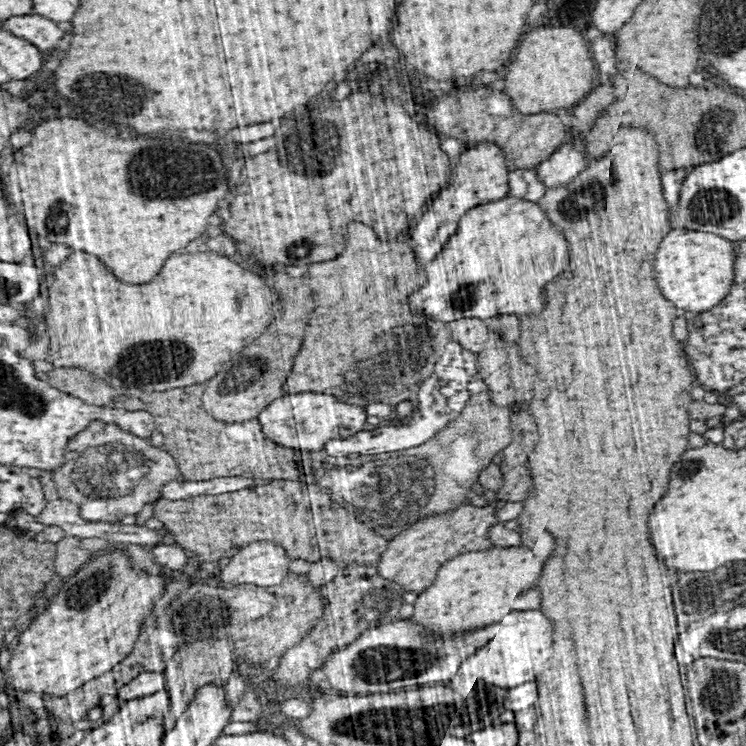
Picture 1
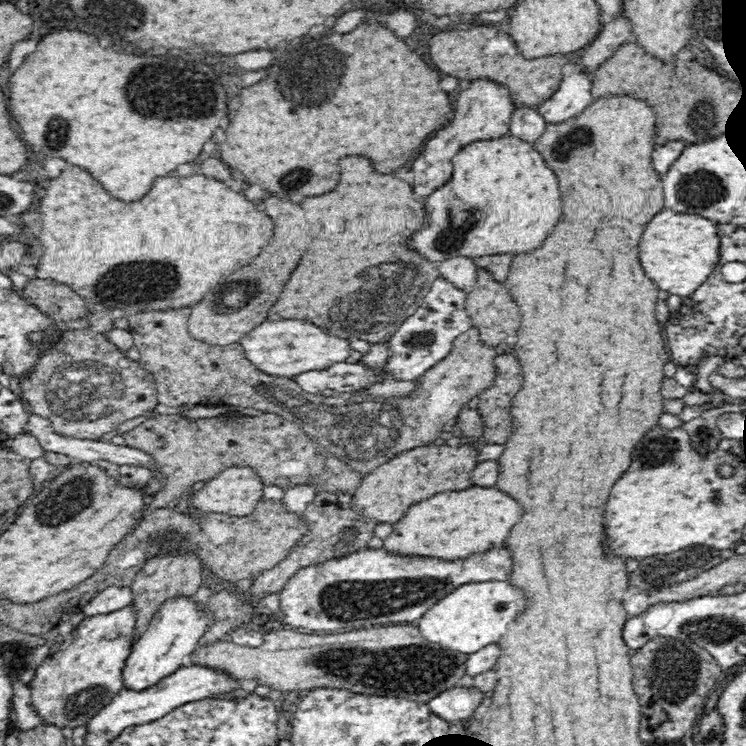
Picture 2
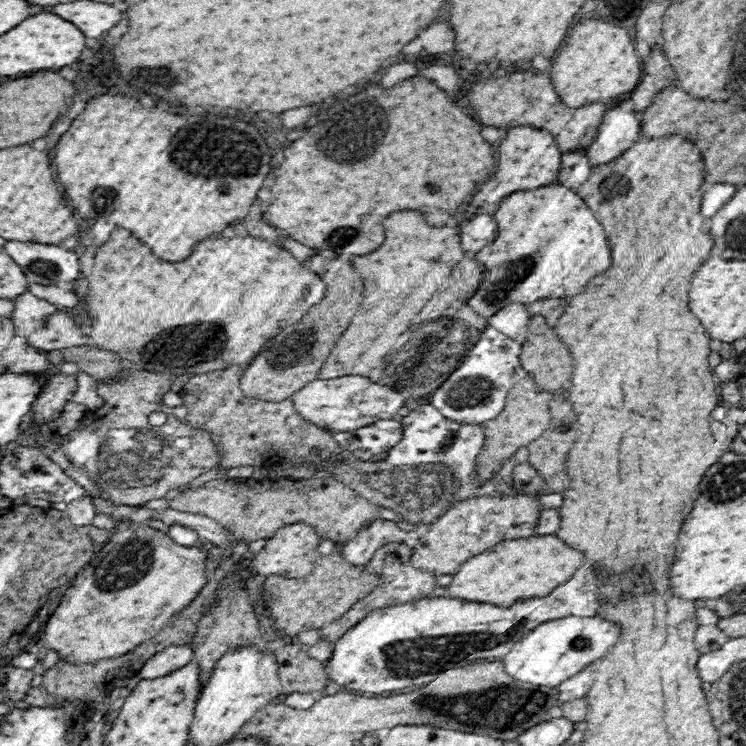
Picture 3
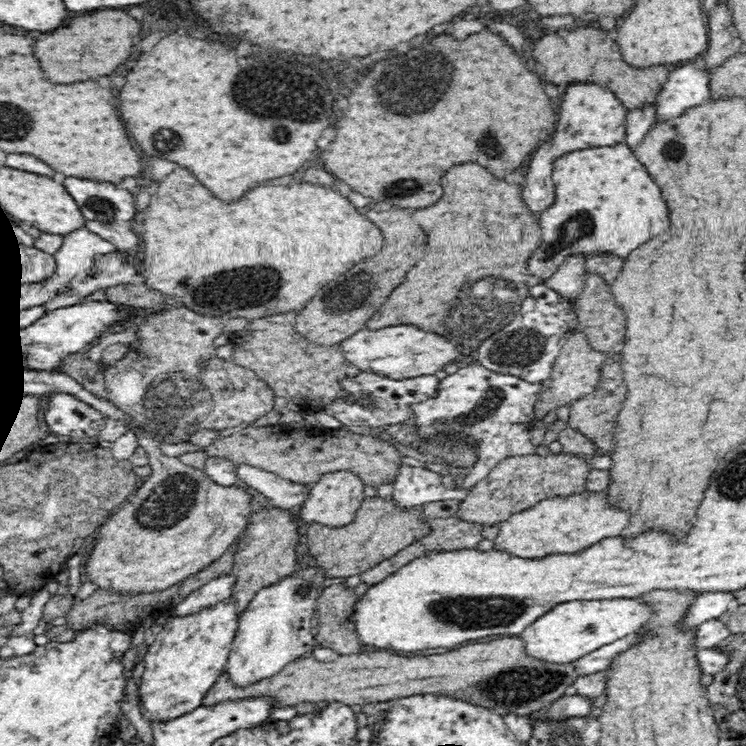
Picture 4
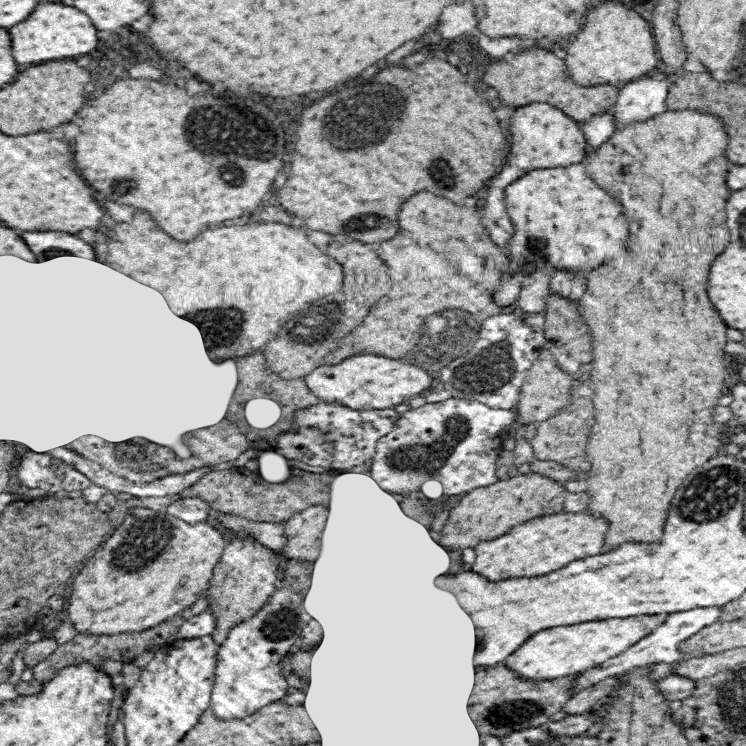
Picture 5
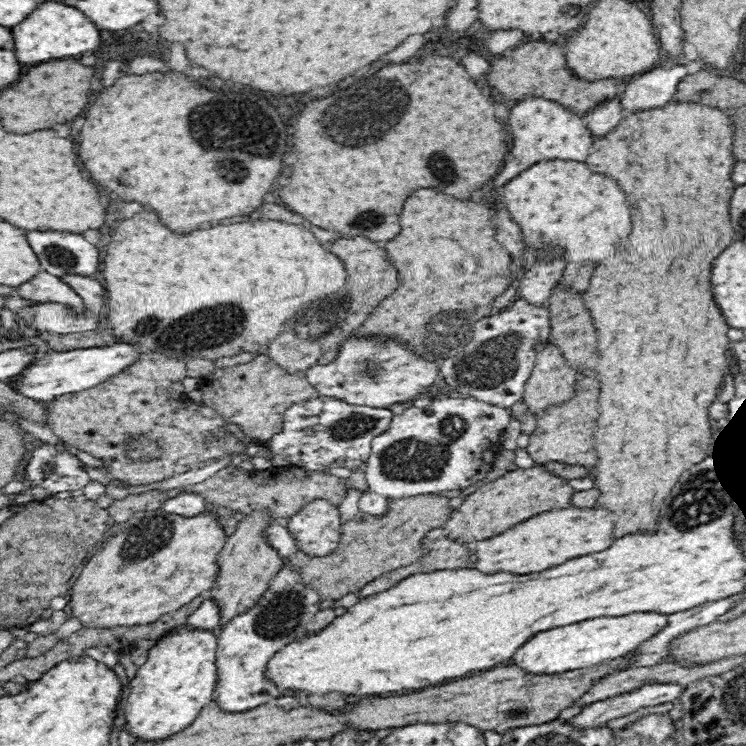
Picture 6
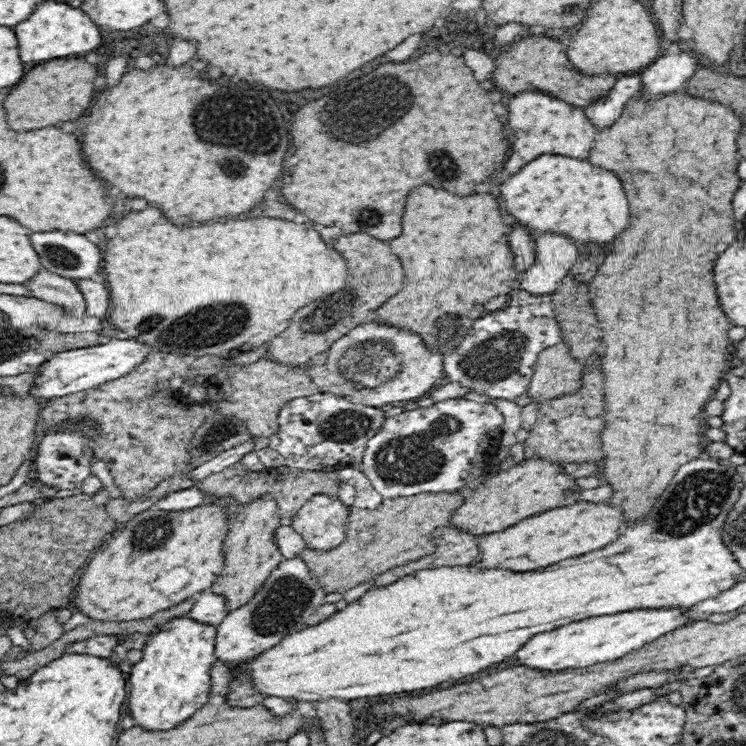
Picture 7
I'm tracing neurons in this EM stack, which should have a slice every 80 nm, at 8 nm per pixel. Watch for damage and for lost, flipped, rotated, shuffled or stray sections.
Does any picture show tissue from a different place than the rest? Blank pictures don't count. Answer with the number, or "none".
none

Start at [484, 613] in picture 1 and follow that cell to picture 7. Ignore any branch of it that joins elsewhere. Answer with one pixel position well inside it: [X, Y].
[543, 541]

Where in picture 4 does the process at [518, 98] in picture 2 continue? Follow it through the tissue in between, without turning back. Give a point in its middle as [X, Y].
[586, 57]

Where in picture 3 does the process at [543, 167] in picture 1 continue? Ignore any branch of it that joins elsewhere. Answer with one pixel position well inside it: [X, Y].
[620, 129]

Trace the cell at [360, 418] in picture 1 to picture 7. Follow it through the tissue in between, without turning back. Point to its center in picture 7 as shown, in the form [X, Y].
[374, 366]

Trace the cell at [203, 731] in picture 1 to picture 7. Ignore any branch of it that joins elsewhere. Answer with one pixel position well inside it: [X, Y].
[282, 608]

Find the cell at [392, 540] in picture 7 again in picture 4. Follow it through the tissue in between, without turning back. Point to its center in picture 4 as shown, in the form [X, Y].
[379, 532]

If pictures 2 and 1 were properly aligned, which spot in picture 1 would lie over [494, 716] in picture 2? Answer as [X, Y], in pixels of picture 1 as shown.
[544, 744]

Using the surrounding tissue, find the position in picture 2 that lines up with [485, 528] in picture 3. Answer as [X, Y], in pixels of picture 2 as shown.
[431, 472]

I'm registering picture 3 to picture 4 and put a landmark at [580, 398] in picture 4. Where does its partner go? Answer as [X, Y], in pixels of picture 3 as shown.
[535, 434]

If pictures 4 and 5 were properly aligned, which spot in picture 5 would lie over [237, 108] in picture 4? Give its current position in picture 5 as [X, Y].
[188, 153]

